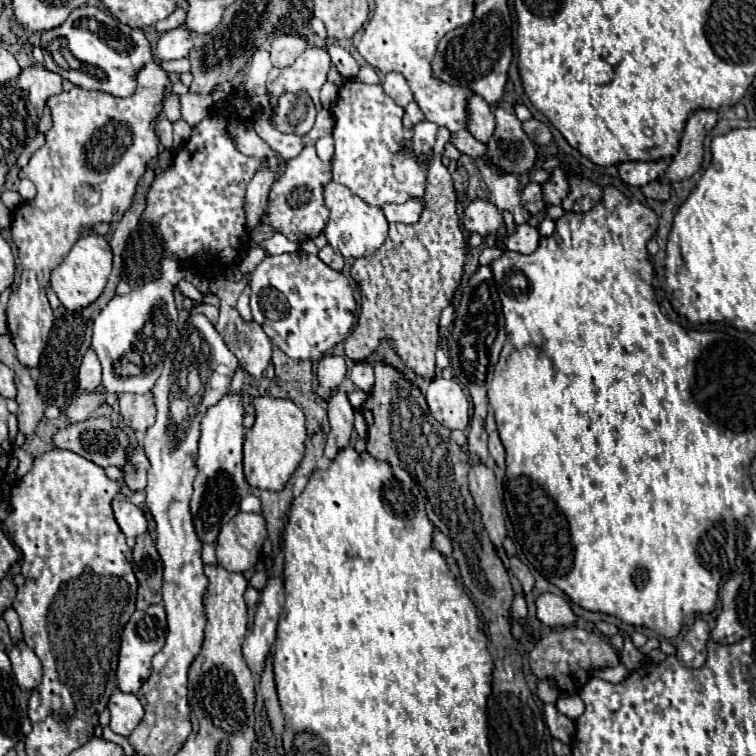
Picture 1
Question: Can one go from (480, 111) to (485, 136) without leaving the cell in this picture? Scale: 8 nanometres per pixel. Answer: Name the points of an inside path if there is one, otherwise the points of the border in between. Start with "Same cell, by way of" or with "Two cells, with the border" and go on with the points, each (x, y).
Same cell, by way of (481, 123)

